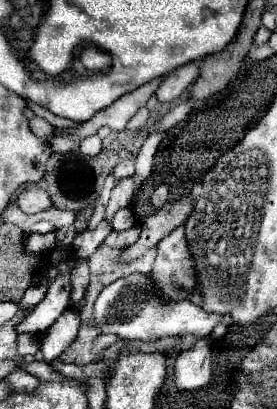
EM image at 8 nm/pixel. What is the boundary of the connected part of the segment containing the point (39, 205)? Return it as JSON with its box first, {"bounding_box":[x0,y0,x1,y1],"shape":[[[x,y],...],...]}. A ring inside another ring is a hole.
{"bounding_box":[16,187,52,213],"shape":[[[28,187],[28,189],[20,191],[16,201],[24,213],[40,213],[40,211],[46,211],[52,207],[52,199],[42,187]]]}

